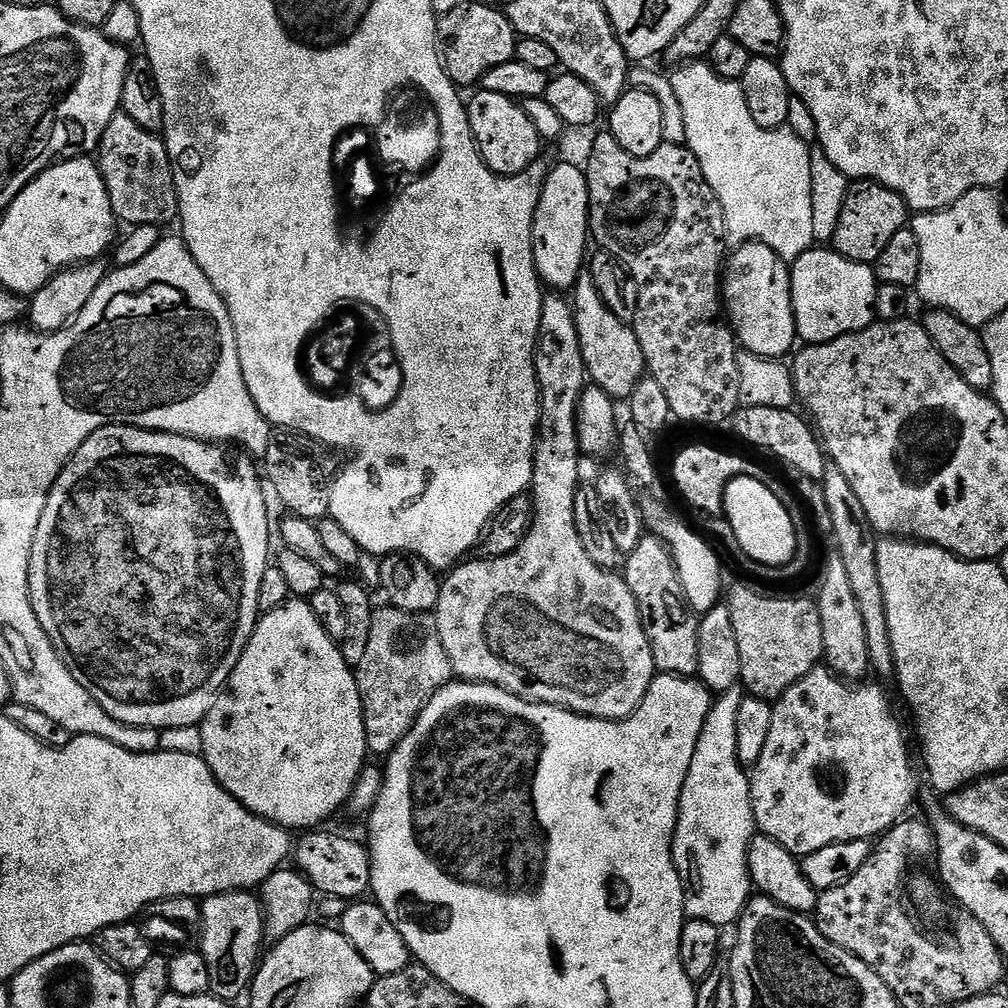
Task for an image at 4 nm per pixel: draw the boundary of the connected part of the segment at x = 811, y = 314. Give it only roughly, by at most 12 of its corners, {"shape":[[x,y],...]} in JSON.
{"shape":[[814,246],[791,261],[796,335],[872,327],[873,265]]}

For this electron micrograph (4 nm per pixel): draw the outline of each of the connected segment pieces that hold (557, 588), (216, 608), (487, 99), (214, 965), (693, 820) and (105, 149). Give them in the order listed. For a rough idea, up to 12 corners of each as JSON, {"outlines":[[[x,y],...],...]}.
{"outlines":[[[544,297],[532,524],[443,577],[457,677],[624,720],[658,673],[574,522],[589,379]],[[111,424],[30,602],[110,718],[203,724],[261,615],[253,457]],[[477,91],[472,137],[497,176],[541,155],[534,122],[515,99]],[[251,891],[200,904],[208,992],[235,1002],[261,959],[264,908]],[[744,685],[706,714],[672,843],[685,917],[739,921],[758,829]],[[117,114],[98,167],[124,226],[180,215],[163,135]]]}

